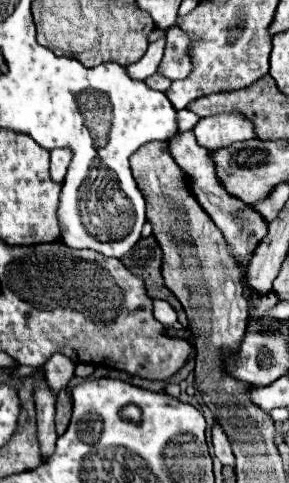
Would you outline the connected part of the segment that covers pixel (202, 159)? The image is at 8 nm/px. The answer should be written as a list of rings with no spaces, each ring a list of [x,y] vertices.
[[[182,131],[182,133],[174,135],[170,139],[170,151],[172,151],[172,157],[176,159],[176,163],[180,163],[184,173],[192,179],[192,191],[196,193],[198,203],[210,215],[210,219],[216,223],[216,227],[222,231],[232,257],[236,259],[240,271],[244,273],[244,263],[248,261],[248,257],[252,257],[252,253],[256,251],[256,245],[268,233],[268,221],[260,213],[256,213],[248,203],[244,203],[242,199],[236,199],[234,195],[230,195],[226,191],[226,187],[222,185],[222,181],[216,175],[216,165],[212,163],[210,151],[196,143],[196,137],[192,131]]]

